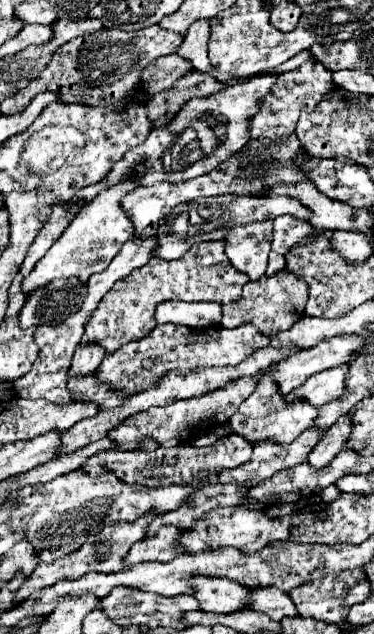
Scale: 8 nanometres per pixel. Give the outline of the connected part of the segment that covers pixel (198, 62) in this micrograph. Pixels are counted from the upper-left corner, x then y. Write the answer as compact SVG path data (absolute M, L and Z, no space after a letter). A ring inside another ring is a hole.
M198 20L194 22L186 36L184 36L184 42L182 46L176 50L178 54L182 54L182 58L188 58L192 62L192 66L196 70L202 70L202 72L208 72L214 76L218 81L222 83L230 83L233 80L233 84L240 84L244 78L236 78L232 74L220 73L214 70L214 67L208 62L208 52L206 52L206 42L210 38L210 26L208 26L208 20Z

